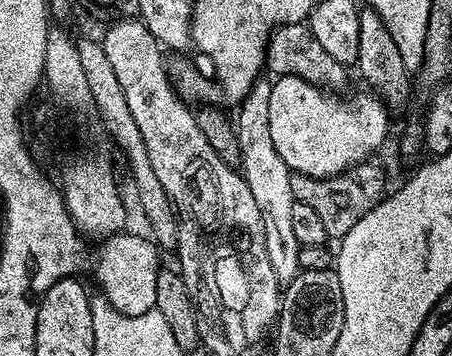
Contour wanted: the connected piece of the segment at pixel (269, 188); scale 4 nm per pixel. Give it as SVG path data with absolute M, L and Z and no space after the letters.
M261 76L250 88L250 92L239 103L240 115L234 118L236 139L240 145L239 169L244 175L250 192L254 195L254 204L258 204L258 212L262 212L262 228L266 236L266 256L270 256L270 268L274 268L274 276L281 284L295 280L300 273L298 252L300 245L292 231L292 209L297 202L294 192L290 192L292 171L278 156L278 148L274 148L274 140L270 137L270 92L272 82Z

